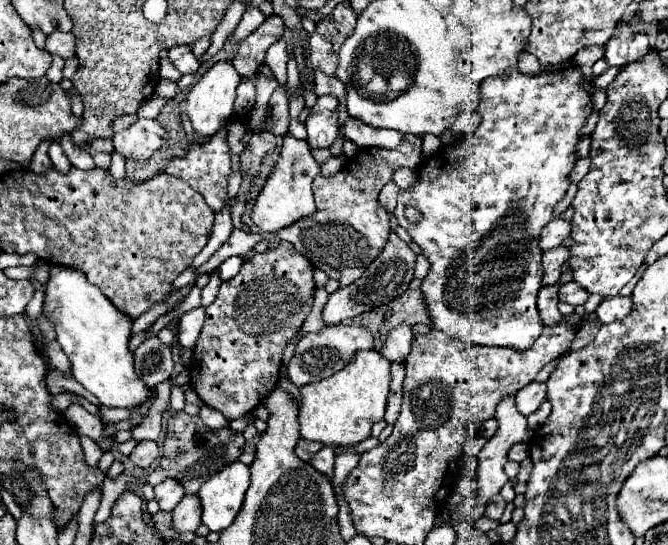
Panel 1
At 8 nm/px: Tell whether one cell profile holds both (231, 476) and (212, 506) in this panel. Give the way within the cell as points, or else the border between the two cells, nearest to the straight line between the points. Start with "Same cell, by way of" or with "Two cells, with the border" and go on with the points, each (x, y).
Same cell, by way of (228, 493)

